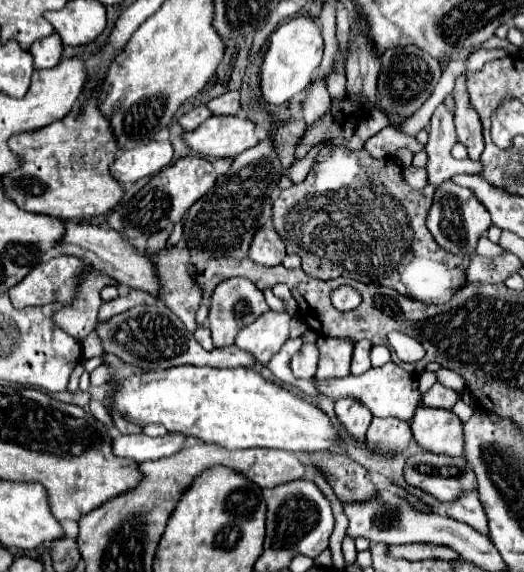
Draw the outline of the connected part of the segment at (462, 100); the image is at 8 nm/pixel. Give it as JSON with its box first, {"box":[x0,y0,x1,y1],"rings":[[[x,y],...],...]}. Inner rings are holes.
{"box":[454,75,484,161],"rings":[[[464,75],[456,77],[454,85],[454,121],[456,121],[456,131],[458,131],[458,141],[468,149],[468,159],[478,161],[484,149],[484,139],[482,139],[482,123],[478,113],[474,111],[468,93],[466,93],[466,79]]]}

